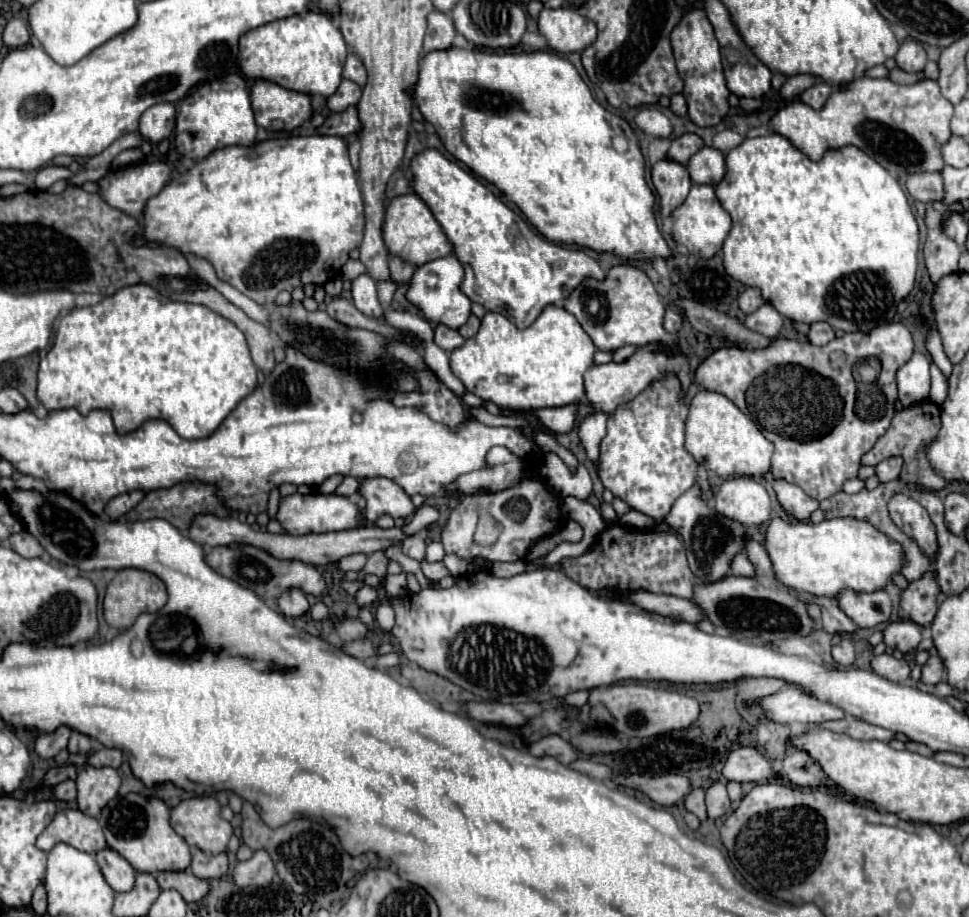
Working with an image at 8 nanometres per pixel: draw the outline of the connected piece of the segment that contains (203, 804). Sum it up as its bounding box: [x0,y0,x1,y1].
[170,797,232,855]

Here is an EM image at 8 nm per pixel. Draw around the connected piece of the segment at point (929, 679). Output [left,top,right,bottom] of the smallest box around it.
[922,655,946,685]

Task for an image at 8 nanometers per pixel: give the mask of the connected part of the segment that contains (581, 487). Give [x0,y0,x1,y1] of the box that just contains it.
[540,453,592,501]

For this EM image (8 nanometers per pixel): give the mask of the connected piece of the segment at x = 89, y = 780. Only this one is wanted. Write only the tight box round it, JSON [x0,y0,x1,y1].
[76,767,120,817]

